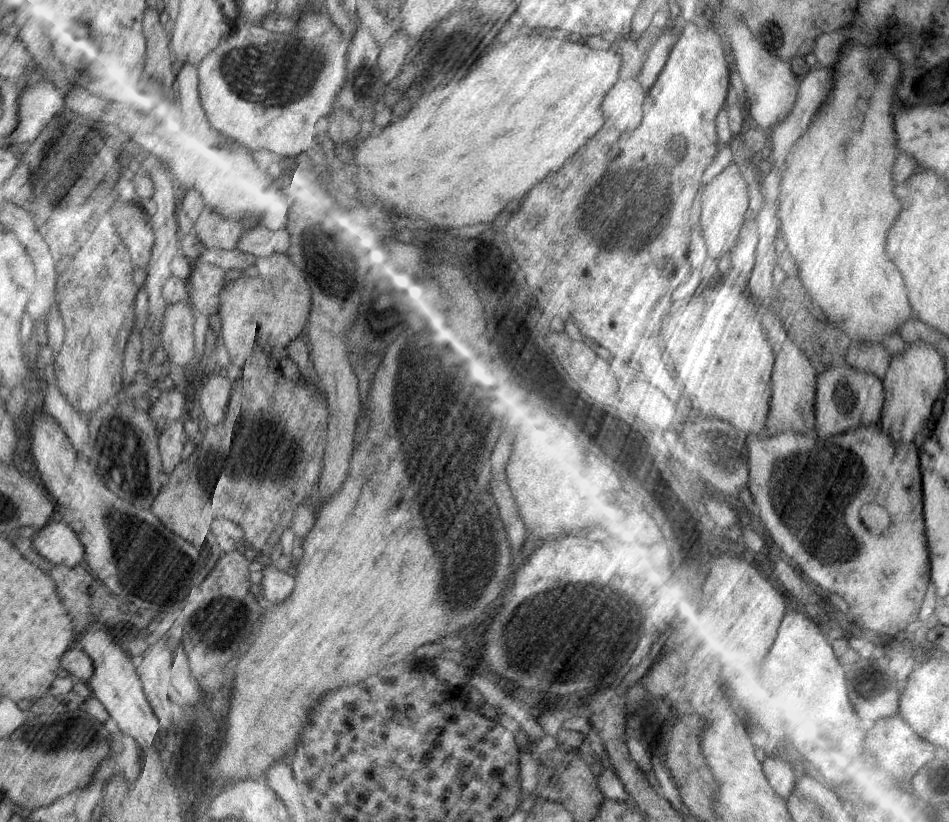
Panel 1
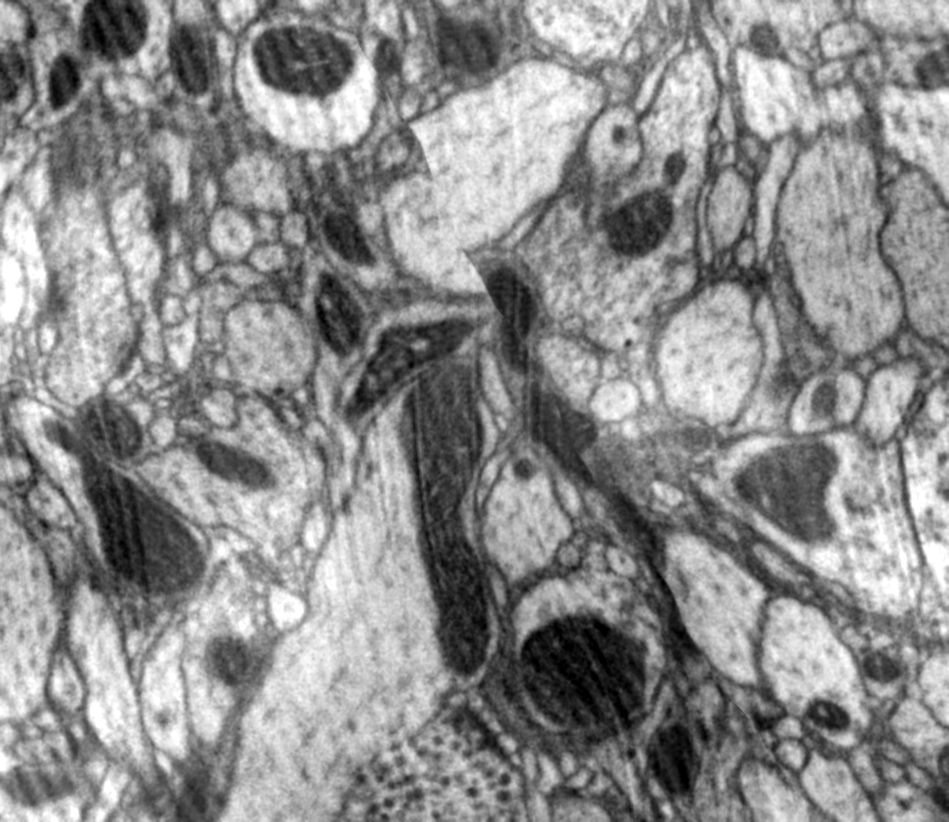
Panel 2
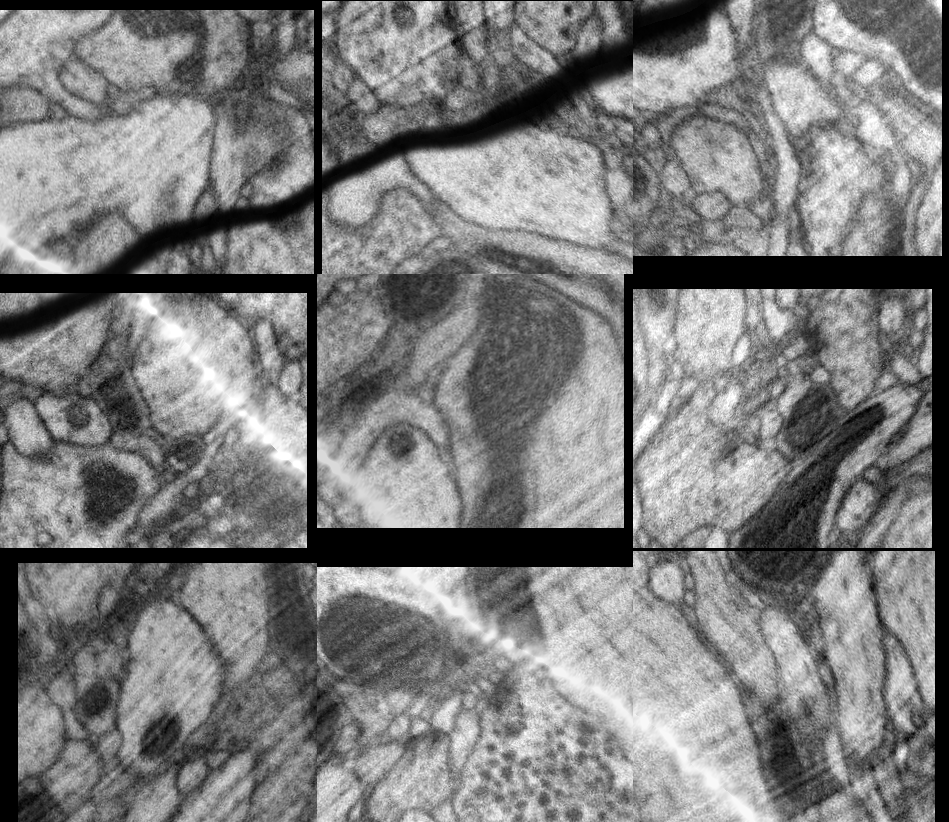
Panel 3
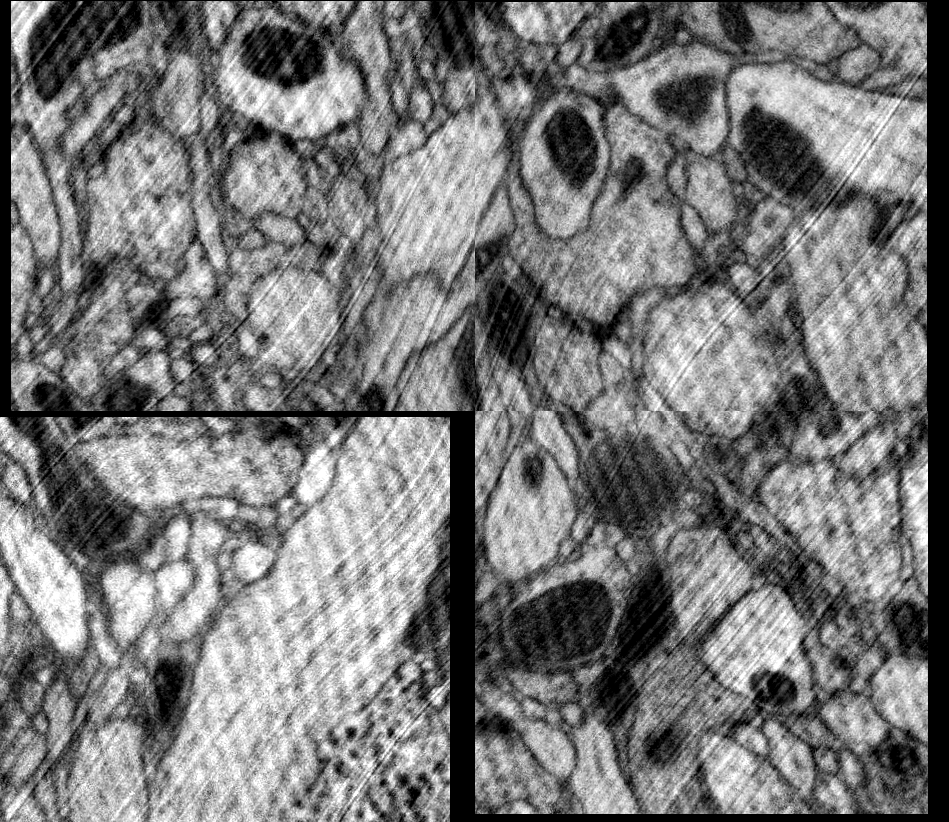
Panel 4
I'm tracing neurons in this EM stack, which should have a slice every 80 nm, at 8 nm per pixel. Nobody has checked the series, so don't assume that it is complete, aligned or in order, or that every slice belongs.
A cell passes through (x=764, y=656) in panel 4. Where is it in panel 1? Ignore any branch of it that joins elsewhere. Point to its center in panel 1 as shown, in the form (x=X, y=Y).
(x=804, y=688)

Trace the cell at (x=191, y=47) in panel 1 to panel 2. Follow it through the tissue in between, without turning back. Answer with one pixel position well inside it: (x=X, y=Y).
(x=239, y=5)

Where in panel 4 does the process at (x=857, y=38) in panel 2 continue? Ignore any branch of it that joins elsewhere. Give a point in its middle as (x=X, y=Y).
(x=853, y=66)

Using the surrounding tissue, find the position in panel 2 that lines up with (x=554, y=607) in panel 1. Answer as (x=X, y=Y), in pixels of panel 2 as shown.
(x=547, y=653)

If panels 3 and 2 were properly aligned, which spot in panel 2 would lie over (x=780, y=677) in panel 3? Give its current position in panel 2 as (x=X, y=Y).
(x=185, y=685)

